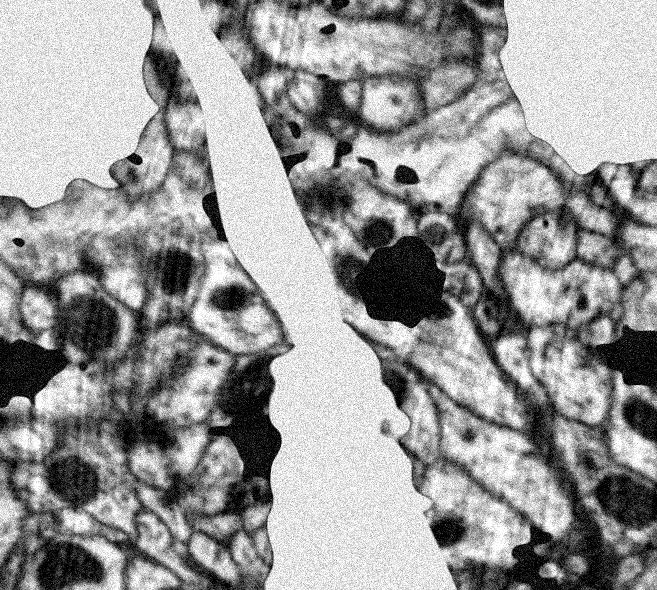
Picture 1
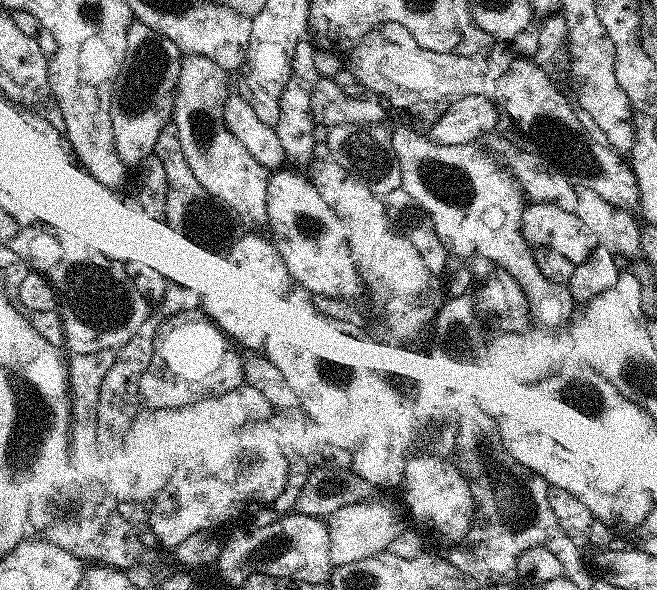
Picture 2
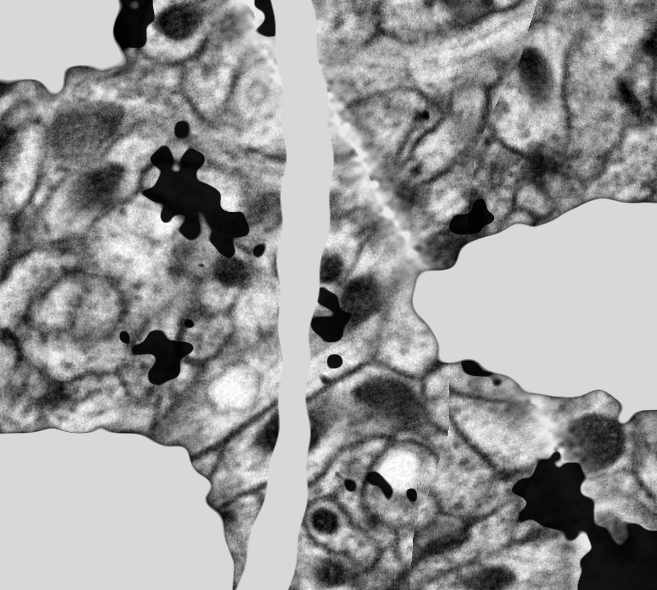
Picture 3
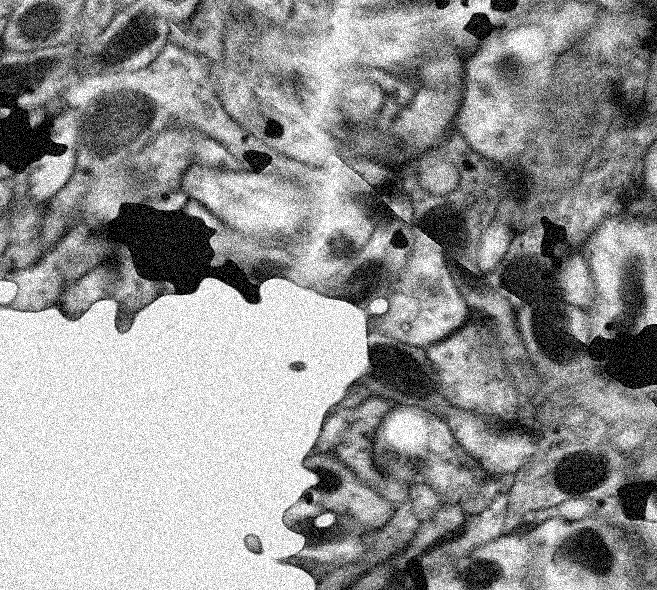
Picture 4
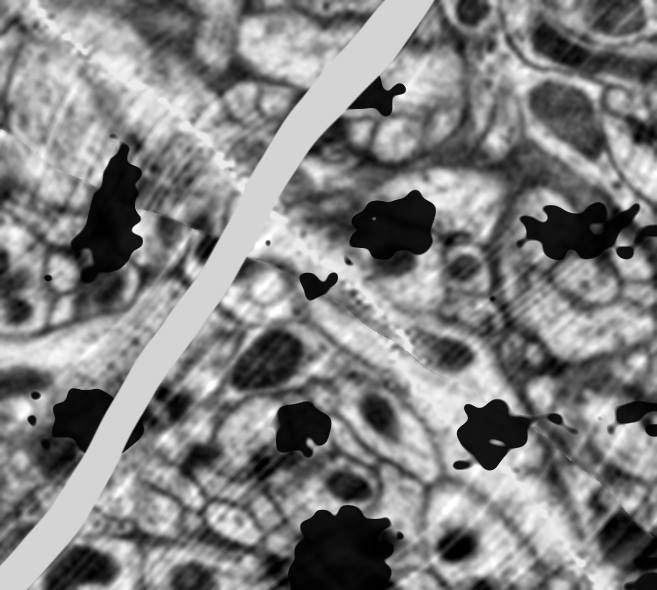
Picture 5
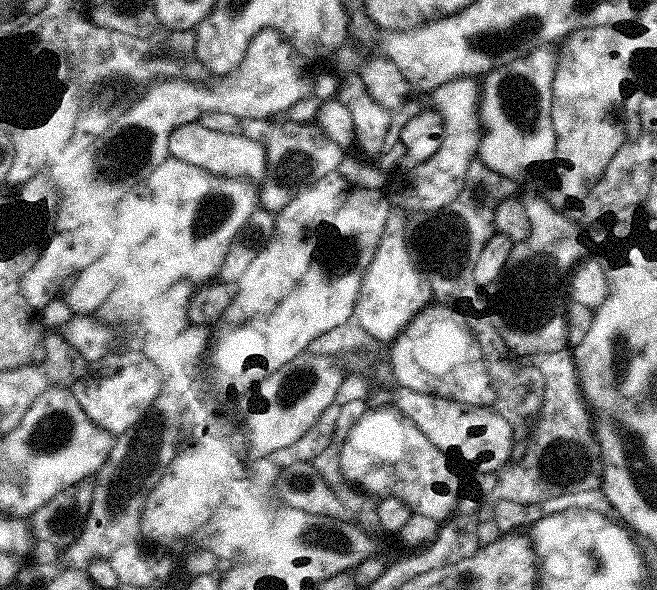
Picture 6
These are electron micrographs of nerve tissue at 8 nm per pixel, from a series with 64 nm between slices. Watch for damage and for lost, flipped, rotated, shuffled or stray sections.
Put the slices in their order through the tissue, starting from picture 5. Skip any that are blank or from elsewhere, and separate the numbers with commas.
5, 1, 4, 3, 6, 2

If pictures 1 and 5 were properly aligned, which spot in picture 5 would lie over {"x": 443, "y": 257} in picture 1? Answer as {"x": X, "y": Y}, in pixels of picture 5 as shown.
{"x": 466, "y": 293}

